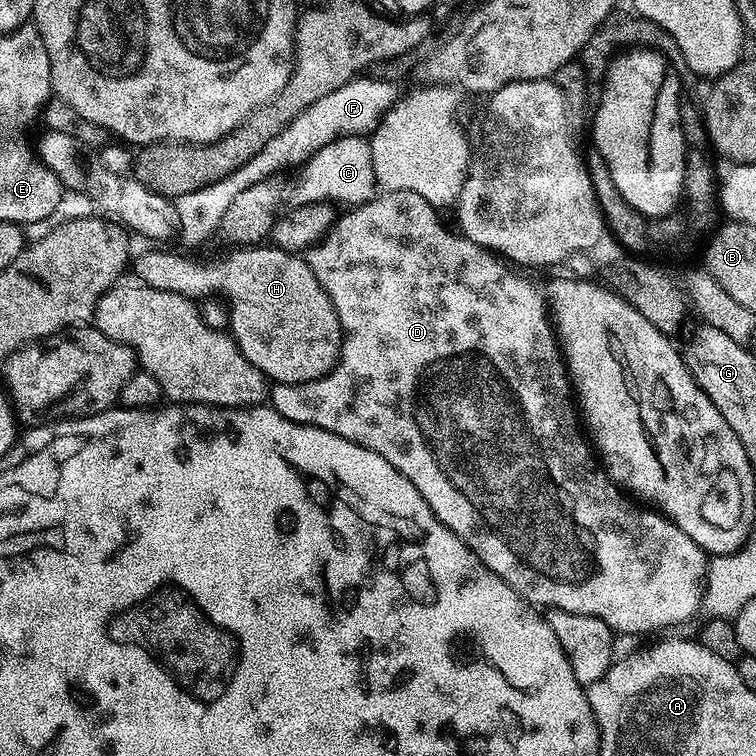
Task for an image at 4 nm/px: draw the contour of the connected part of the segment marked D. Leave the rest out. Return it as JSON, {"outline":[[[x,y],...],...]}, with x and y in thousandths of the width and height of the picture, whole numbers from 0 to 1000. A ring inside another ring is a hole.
{"outline":[[[548,251],[504,253],[496,263],[462,274],[456,280],[460,280],[456,286],[443,287],[439,300],[405,333],[410,357],[415,357],[415,368],[426,373],[426,384],[431,384],[450,422],[450,434],[455,439],[450,474],[431,496],[419,503],[403,508],[361,507],[357,513],[357,538],[373,548],[373,553],[384,553],[384,558],[437,569],[484,595],[495,595],[495,601],[505,601],[505,606],[511,606],[511,611],[516,611],[516,616],[526,623],[534,619],[530,627],[540,624],[537,632],[545,630],[542,638],[548,638],[549,644],[556,640],[553,653],[558,653],[558,659],[566,656],[565,665],[571,661],[567,667],[571,679],[578,685],[587,683],[585,692],[606,706],[606,712],[611,712],[618,725],[623,725],[649,757],[659,759],[659,765],[664,765],[705,802],[720,807],[742,804],[759,812],[788,815],[815,839],[889,831],[893,825],[907,824],[921,808],[925,811],[938,745],[934,731],[882,683],[861,671],[835,667],[820,642],[796,618],[784,589],[770,570],[770,556],[765,549],[765,534],[759,528],[749,478],[716,382],[713,386],[701,372],[676,360],[683,357],[657,343],[644,328],[622,320],[602,306],[593,307],[591,299],[582,292],[583,282],[569,267],[563,267],[558,257],[548,257]]]}

